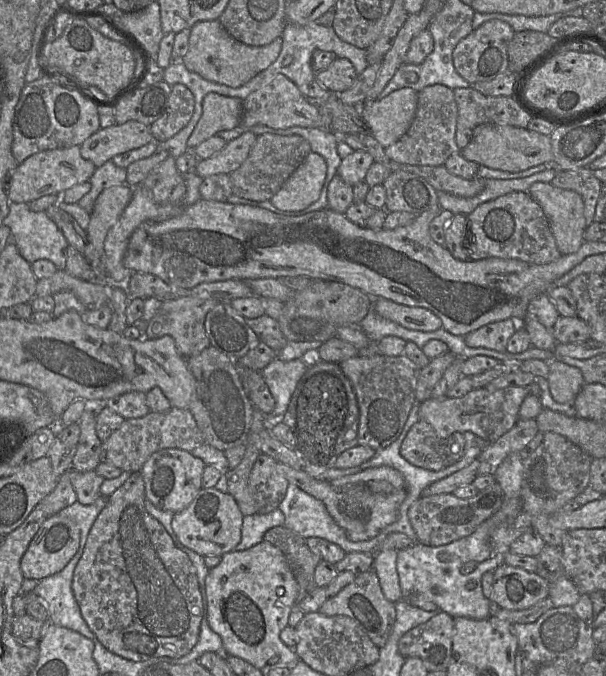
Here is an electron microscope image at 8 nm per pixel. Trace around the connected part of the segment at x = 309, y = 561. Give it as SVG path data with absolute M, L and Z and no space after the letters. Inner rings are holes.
M285 526L269 529L263 540L279 548L287 558L298 585L295 604L299 603L316 587L314 571L321 558L309 549L306 538Z

